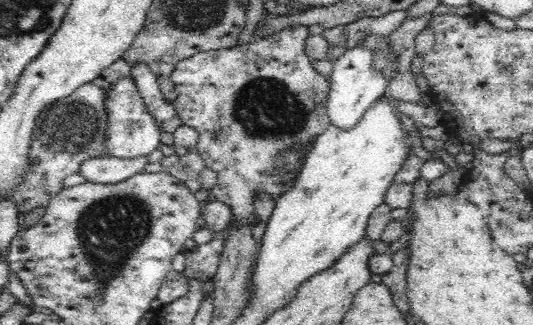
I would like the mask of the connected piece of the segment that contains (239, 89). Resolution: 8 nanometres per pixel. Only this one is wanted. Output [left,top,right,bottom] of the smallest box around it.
[169,23,330,223]

